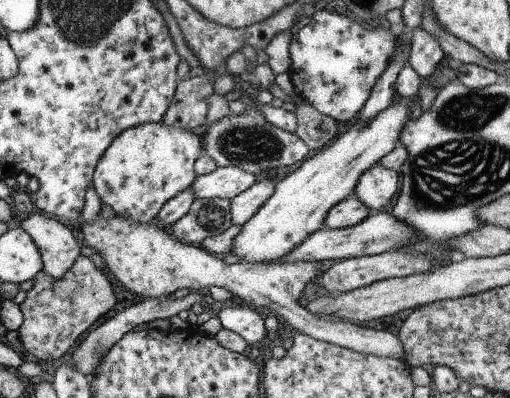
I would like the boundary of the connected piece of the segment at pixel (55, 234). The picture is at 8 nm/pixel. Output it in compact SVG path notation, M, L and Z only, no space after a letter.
M35 210L21 220L19 226L35 243L42 260L42 271L58 279L79 255L73 234L59 221Z

